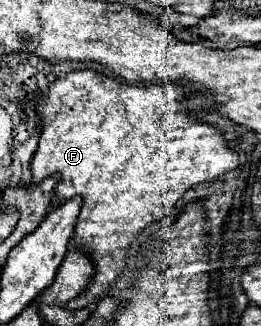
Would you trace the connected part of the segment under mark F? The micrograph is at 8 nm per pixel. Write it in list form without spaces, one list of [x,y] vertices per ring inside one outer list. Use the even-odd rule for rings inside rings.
[[[92,69],[70,71],[50,84],[48,97],[38,107],[40,141],[30,163],[30,185],[38,185],[42,179],[60,173],[60,181],[54,189],[54,203],[60,205],[76,195],[82,197],[84,203],[72,233],[72,247],[80,253],[88,253],[94,265],[94,277],[88,287],[68,301],[64,305],[66,309],[82,309],[100,297],[124,269],[126,249],[134,237],[146,225],[168,215],[190,187],[216,179],[238,165],[238,155],[226,147],[222,131],[196,121],[184,111],[180,101],[186,95],[188,91],[178,85],[132,85]]]

